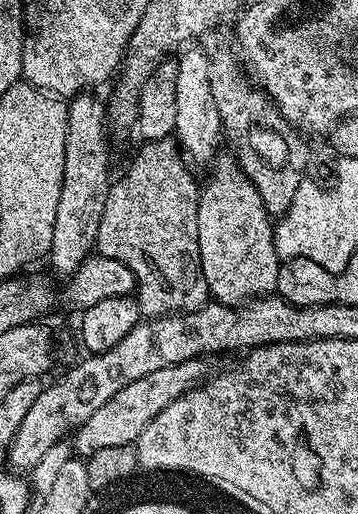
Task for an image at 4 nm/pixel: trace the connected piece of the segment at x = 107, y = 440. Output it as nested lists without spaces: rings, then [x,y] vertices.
[[[193,357],[179,365],[160,367],[160,371],[152,371],[149,375],[144,375],[144,379],[136,379],[136,383],[128,383],[128,387],[116,391],[116,395],[112,395],[112,399],[108,399],[108,403],[104,403],[100,411],[95,411],[85,423],[73,430],[73,452],[79,458],[87,459],[103,447],[134,445],[144,427],[148,427],[148,423],[156,419],[156,415],[164,411],[168,403],[180,399],[207,376],[206,363],[201,357]]]

